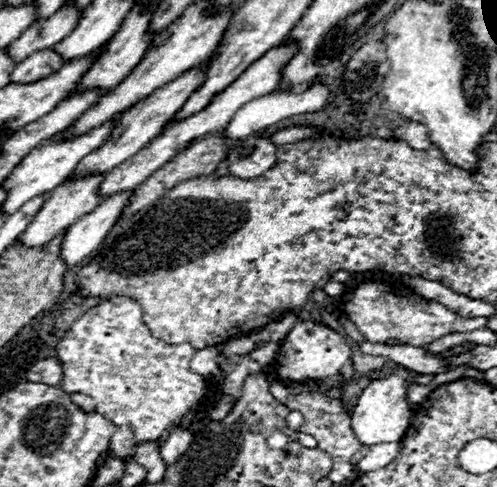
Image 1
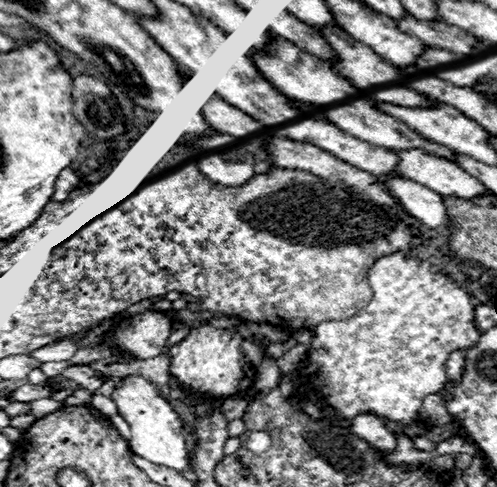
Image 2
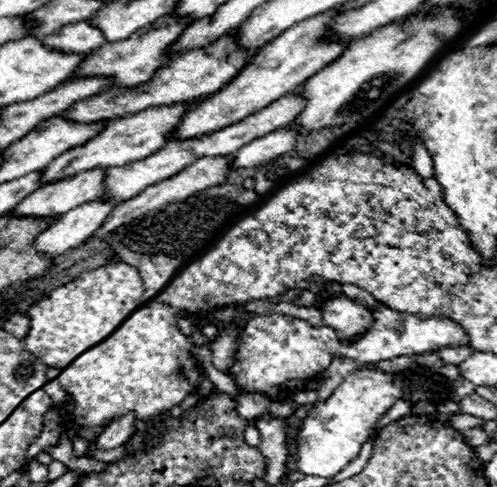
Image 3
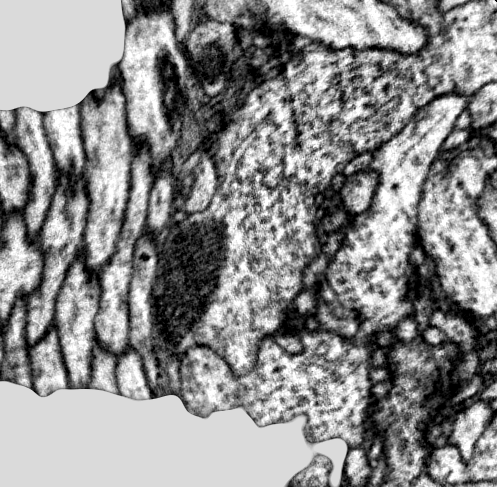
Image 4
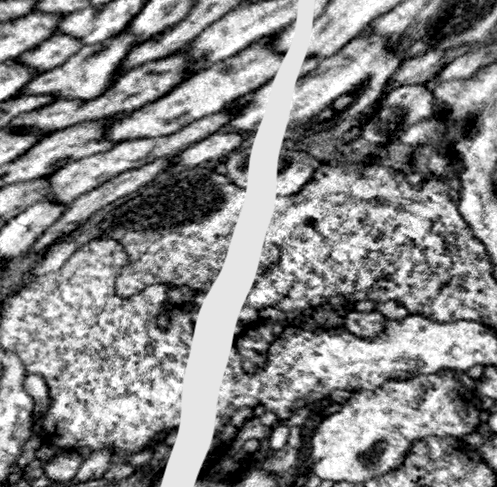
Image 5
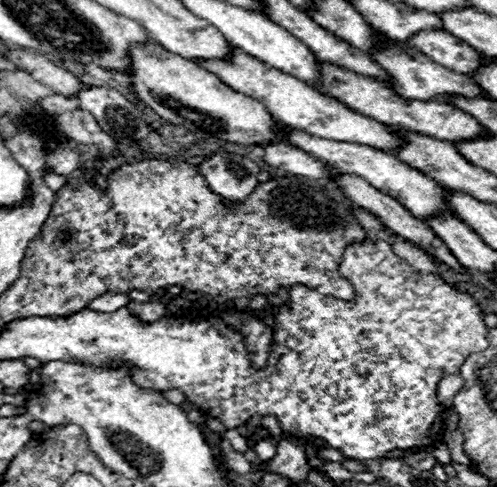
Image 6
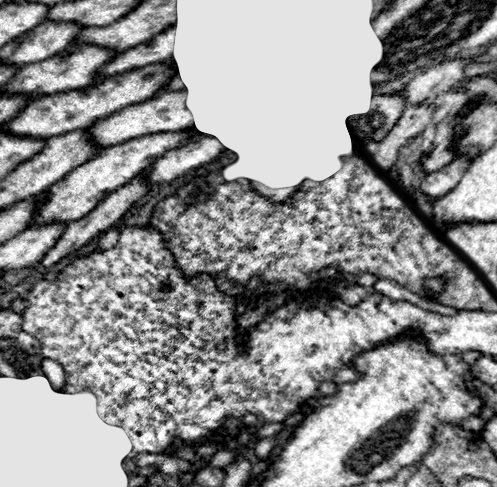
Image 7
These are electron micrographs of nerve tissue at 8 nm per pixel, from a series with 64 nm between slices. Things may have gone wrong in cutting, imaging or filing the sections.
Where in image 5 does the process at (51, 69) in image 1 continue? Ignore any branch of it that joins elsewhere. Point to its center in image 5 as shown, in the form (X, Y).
(47, 57)

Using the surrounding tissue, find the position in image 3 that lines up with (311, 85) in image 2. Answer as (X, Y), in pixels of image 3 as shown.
(213, 65)

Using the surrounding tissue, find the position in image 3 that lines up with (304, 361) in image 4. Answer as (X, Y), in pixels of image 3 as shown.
(176, 340)

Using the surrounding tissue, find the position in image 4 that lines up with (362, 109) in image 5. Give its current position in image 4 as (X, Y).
(186, 87)

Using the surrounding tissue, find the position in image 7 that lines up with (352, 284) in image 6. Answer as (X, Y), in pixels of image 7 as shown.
(155, 280)

